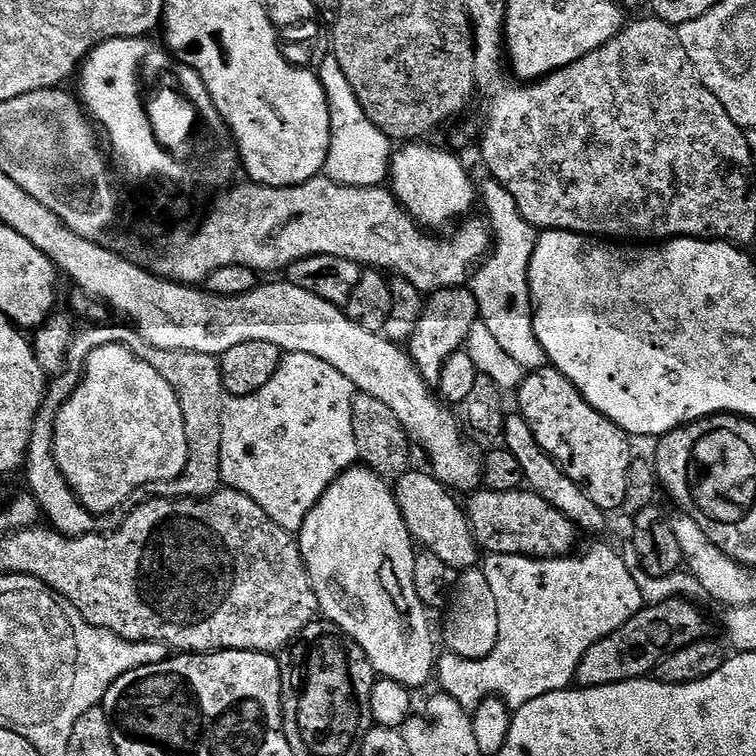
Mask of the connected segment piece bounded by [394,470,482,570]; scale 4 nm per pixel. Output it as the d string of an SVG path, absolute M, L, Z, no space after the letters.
M410 470L395 481L394 491L413 541L421 549L438 554L438 558L442 558L442 562L446 562L446 566L453 570L467 570L481 563L482 549L472 532L467 511L462 507L461 501L459 504L452 497L455 495L431 471Z

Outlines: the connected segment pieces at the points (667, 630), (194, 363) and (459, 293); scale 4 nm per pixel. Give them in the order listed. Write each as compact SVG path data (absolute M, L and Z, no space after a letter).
M664 600L661 604L649 603L630 622L614 634L594 642L576 667L575 683L581 688L597 688L627 680L647 677L674 650L690 646L690 642L705 639L708 624L704 616L688 600Z
M131 326L124 328L88 328L84 332L85 349L91 350L123 344L142 362L150 362L154 370L158 370L170 386L174 386L174 394L178 394L178 402L182 402L182 416L186 422L186 438L190 446L190 454L186 462L186 470L178 481L183 495L188 498L213 496L220 491L222 481L222 422L224 421L224 402L226 393L219 359L210 354L197 352L179 352L178 350L160 350L158 346L150 346L140 337L139 332Z
M471 287L438 290L425 299L424 313L411 340L406 344L406 351L429 386L439 385L442 366L446 366L446 360L467 345L472 327L479 320L480 310Z

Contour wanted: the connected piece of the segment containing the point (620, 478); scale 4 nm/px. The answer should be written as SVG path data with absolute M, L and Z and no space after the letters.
M545 366L529 371L520 384L519 415L524 416L546 454L606 513L615 514L626 502L626 482L634 459L633 441L610 418L606 418L557 368Z

